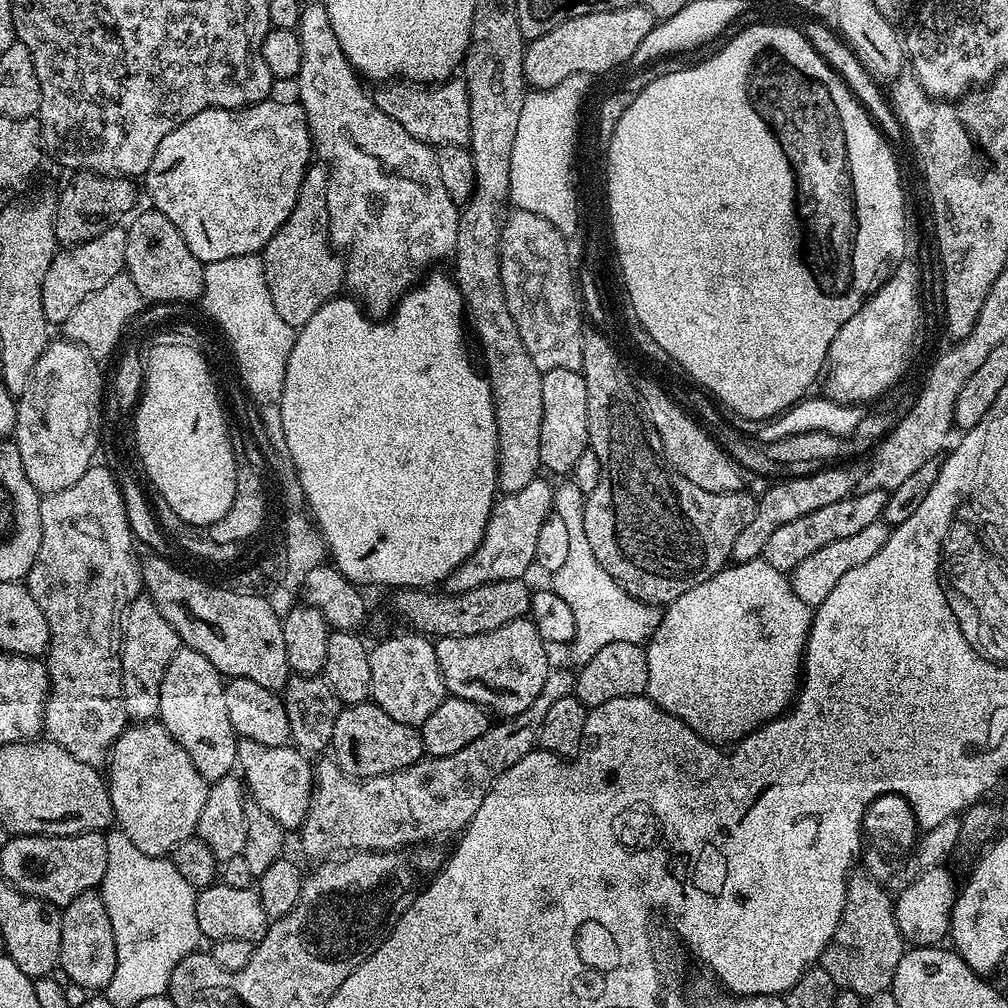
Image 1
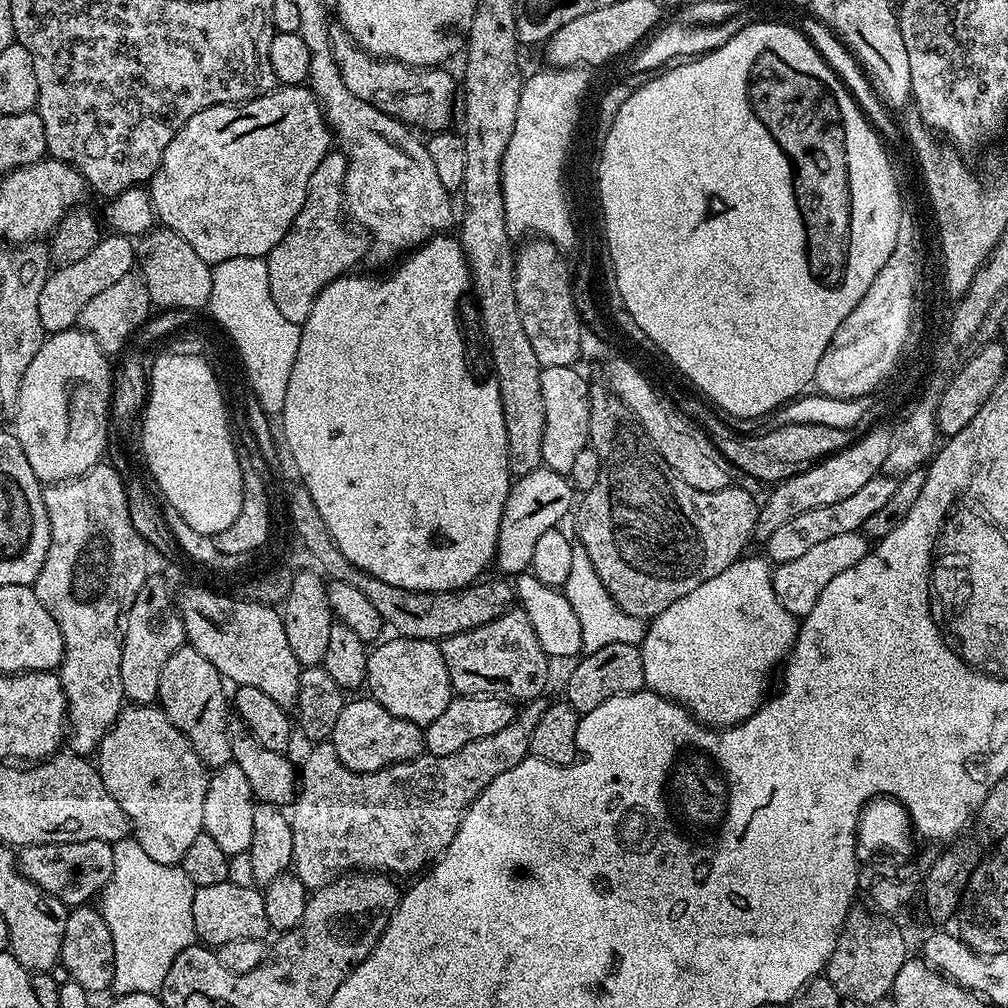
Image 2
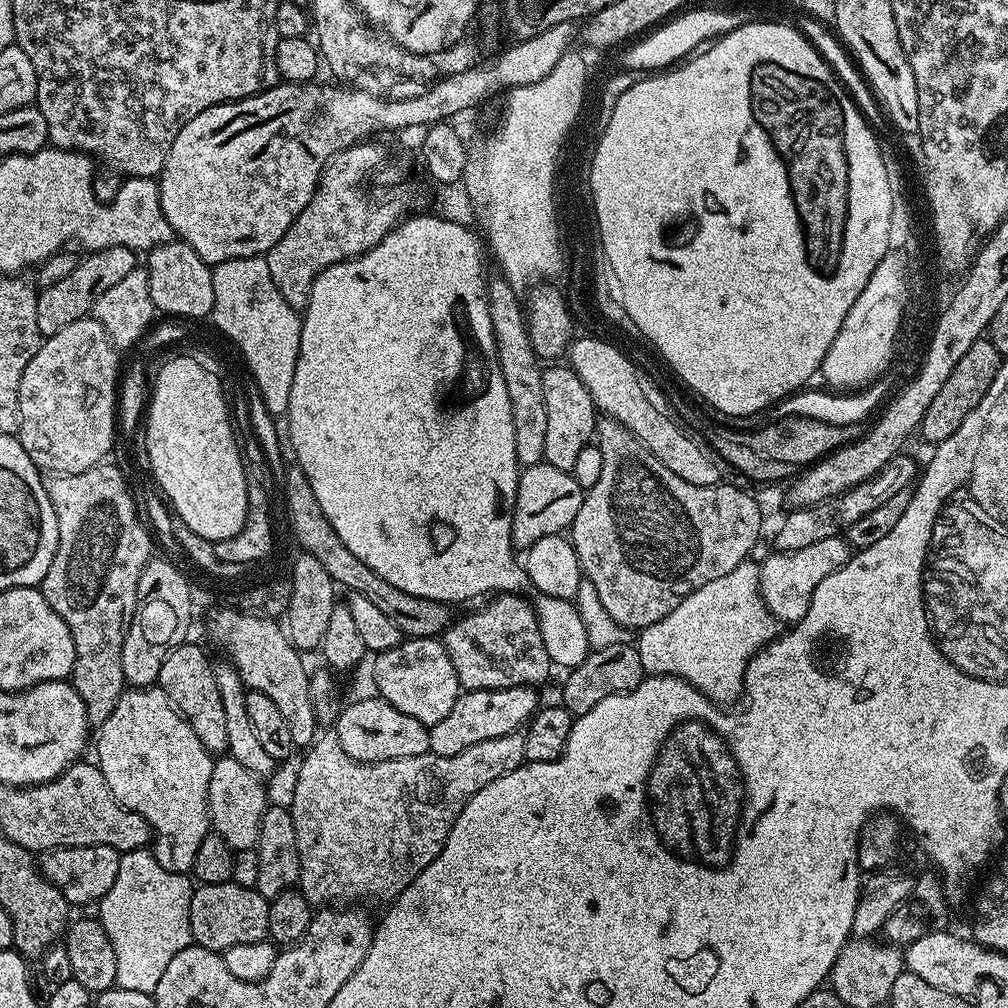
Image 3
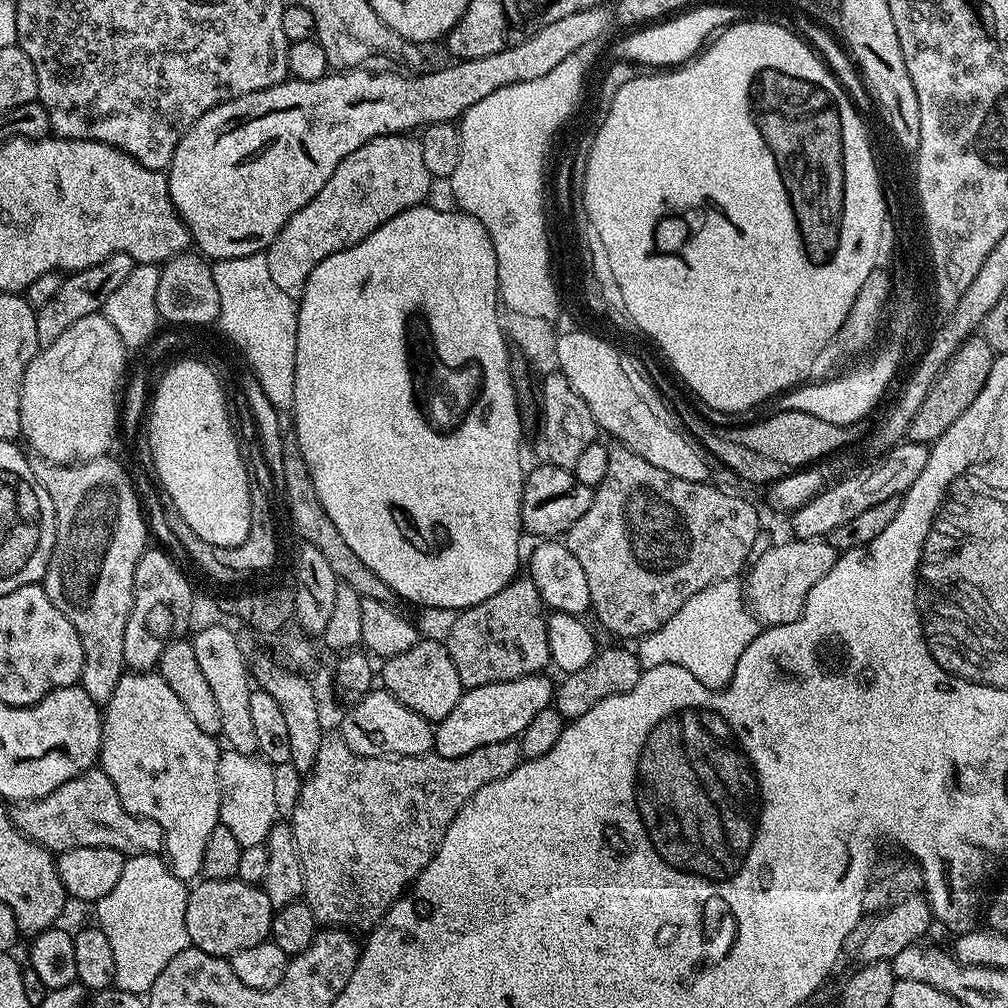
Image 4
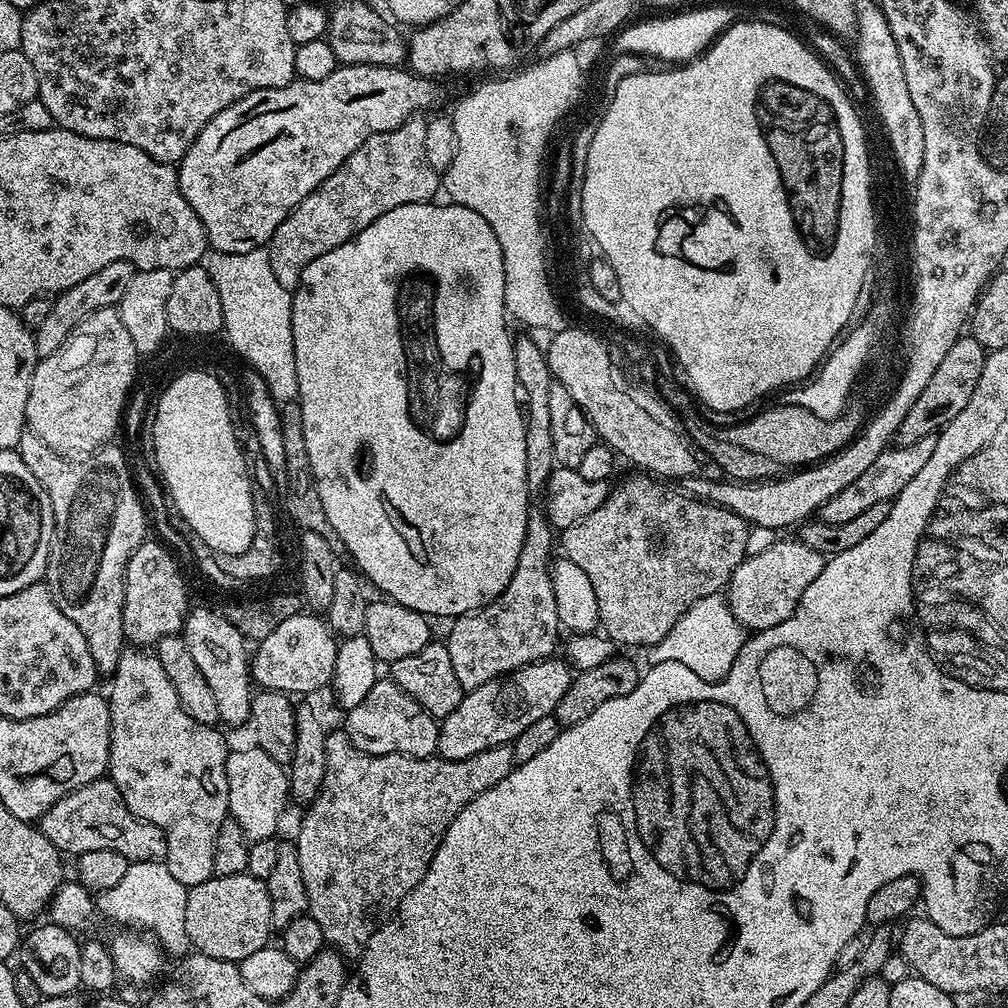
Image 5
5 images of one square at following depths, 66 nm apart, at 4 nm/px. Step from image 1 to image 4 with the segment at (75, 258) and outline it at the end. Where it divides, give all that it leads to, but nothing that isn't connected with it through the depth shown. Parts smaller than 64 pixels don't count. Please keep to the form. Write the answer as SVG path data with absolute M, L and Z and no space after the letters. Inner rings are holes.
M114 254L94 266L90 266L81 272L65 275L62 286L46 306L36 309L36 325L38 326L38 342L41 346L55 342L65 330L70 330L78 318L97 315L103 309L106 298L130 278L134 262L130 254Z

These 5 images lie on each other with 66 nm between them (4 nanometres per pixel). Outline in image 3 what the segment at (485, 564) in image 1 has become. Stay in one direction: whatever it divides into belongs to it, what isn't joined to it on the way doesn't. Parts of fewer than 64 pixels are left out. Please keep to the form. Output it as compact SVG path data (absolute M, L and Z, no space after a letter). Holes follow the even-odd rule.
M543 462L529 464L521 471L516 501L512 511L512 543L517 549L527 550L538 542L538 538L559 536L571 529L574 518L578 514L578 506L582 506L585 489L574 482L571 472L558 470L558 466L550 466Z

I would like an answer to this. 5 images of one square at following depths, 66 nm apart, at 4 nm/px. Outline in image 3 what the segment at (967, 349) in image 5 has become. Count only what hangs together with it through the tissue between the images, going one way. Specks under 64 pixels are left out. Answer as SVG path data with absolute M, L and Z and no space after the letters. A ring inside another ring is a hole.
M981 338L978 342L974 342L974 346L970 346L970 350L966 350L962 362L958 362L958 366L954 366L954 370L950 370L950 378L946 378L946 386L942 386L942 390L938 390L938 394L934 394L934 402L930 402L930 407L922 418L918 436L929 440L929 445L932 446L941 444L946 438L950 438L950 434L954 434L954 430L958 430L958 426L962 426L966 414L970 414L970 410L974 410L974 406L978 406L978 402L982 402L982 398L990 390L990 382L994 382L994 378L998 374L1001 363L1000 351L994 347L991 340Z

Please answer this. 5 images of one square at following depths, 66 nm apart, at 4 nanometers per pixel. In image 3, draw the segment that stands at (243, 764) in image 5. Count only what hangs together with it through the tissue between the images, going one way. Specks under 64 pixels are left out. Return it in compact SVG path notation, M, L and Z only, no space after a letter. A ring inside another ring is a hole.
M221 755L212 765L210 786L208 787L210 828L236 852L255 848L260 843L262 814L270 804L270 799L268 800L267 794L264 793L264 784L265 781L261 777L246 770L246 766L242 766L242 762L238 762L230 755Z

